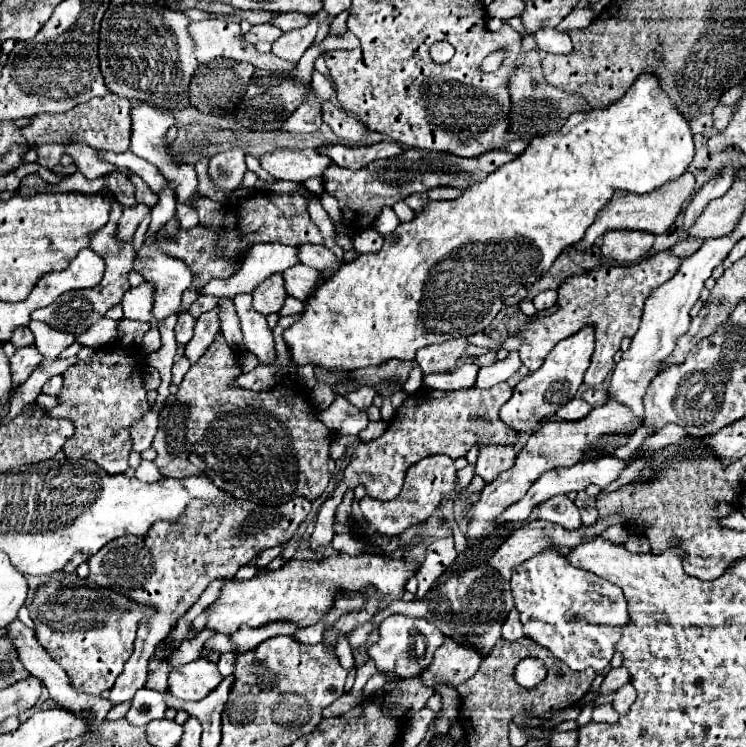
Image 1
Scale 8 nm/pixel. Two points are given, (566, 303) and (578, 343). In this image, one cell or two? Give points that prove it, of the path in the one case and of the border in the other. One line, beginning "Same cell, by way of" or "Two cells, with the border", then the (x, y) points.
Two cells, with the border (552, 350), (559, 342), (569, 338), (569, 336), (573, 336), (581, 328), (585, 326), (593, 327), (595, 345), (590, 366), (587, 370)

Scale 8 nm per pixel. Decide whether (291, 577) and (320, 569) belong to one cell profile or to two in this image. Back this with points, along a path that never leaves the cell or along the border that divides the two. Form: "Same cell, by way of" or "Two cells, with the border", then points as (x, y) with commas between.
Same cell, by way of (306, 572)

